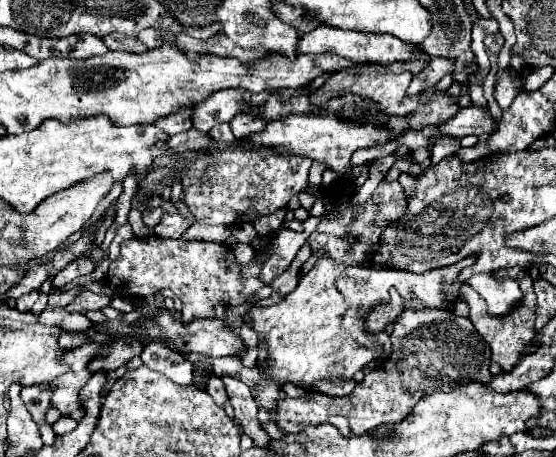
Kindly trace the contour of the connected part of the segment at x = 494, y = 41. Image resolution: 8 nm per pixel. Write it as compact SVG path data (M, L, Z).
M494 32L494 34L488 34L488 36L486 36L484 44L486 44L486 48L488 48L490 52L500 54L500 48L502 48L502 44L504 44L504 38L502 38L500 32Z

